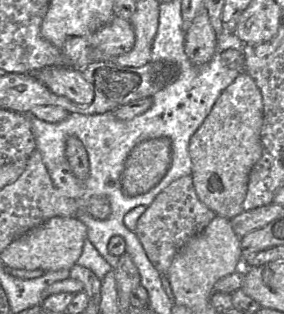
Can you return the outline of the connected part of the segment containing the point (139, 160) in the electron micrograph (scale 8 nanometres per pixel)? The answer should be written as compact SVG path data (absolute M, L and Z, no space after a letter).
M167 138L150 139L135 146L121 175L122 192L137 196L151 190L169 170L171 159L172 146Z

